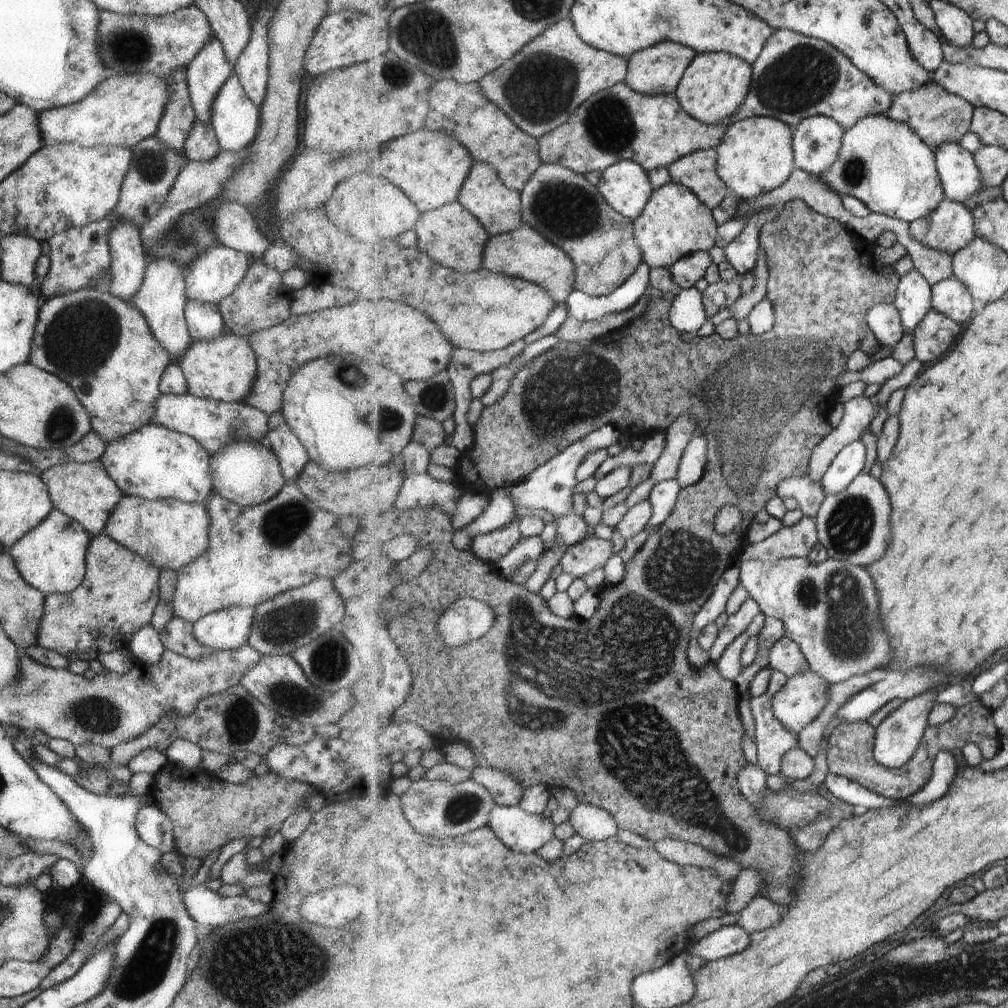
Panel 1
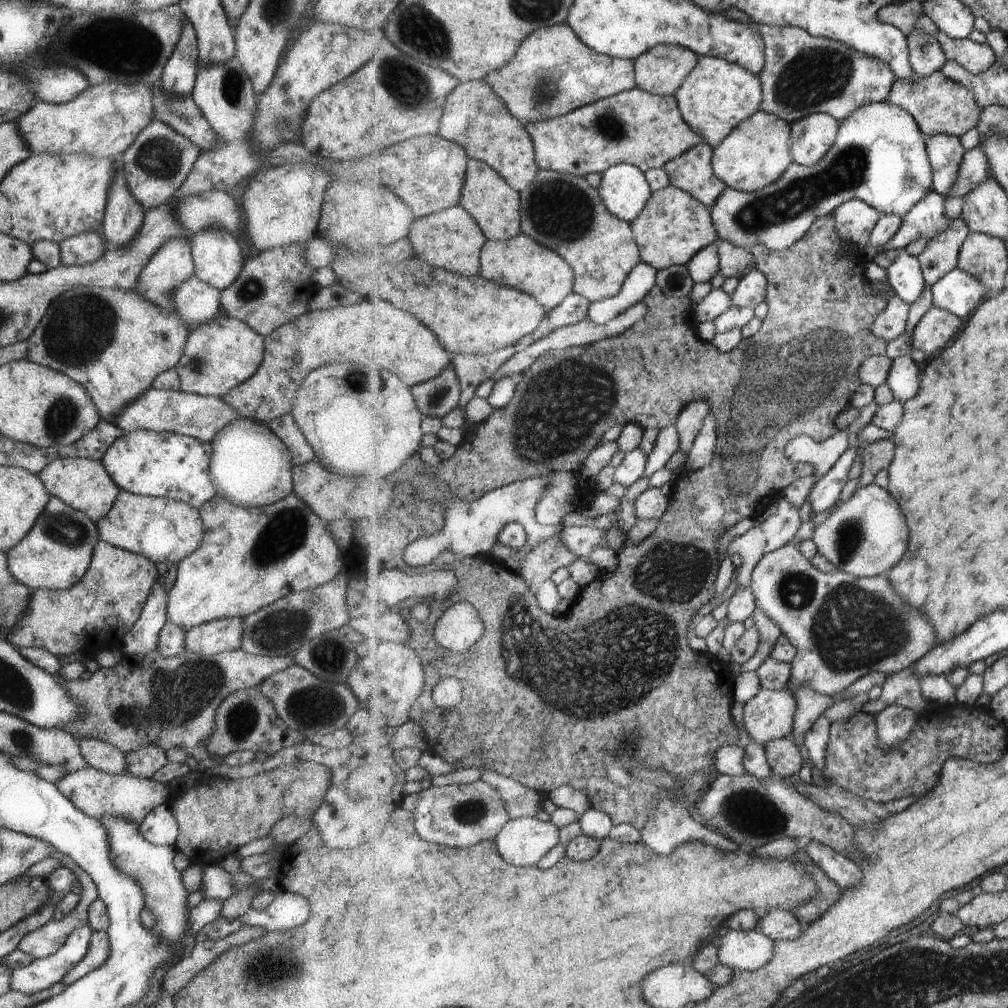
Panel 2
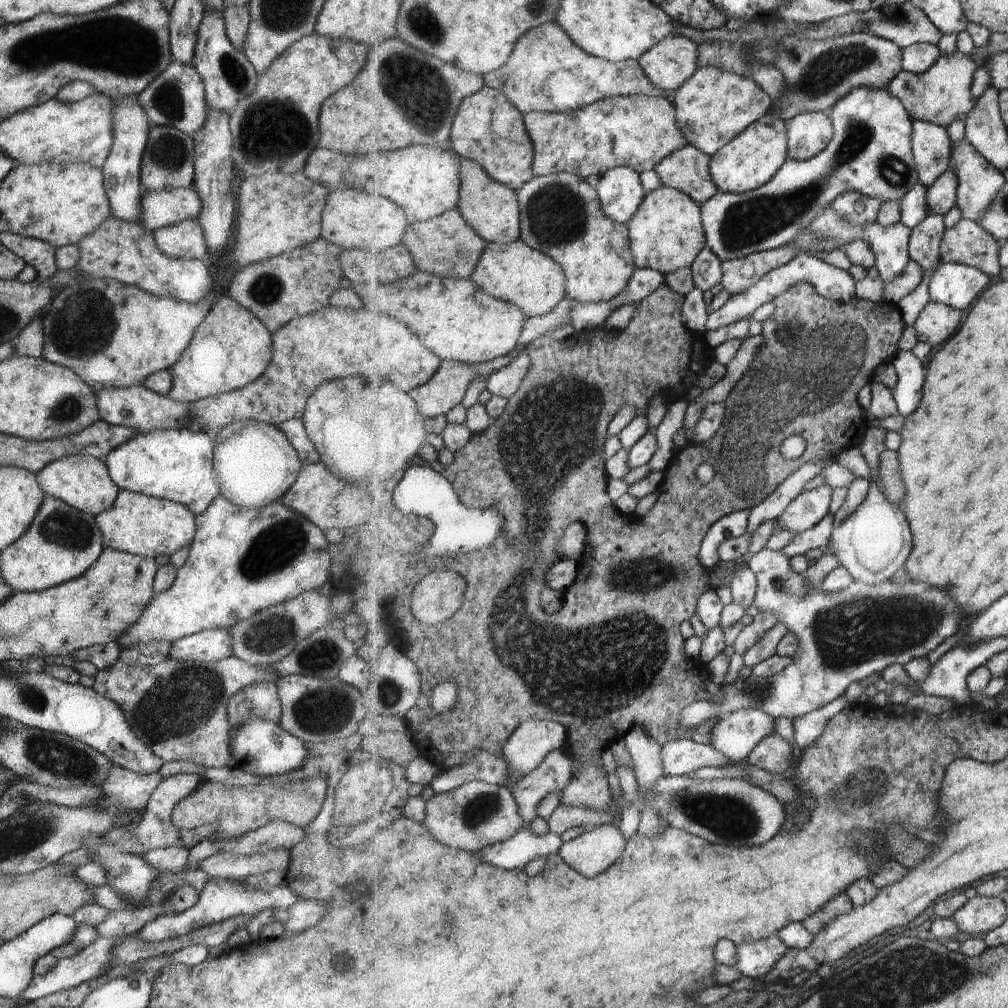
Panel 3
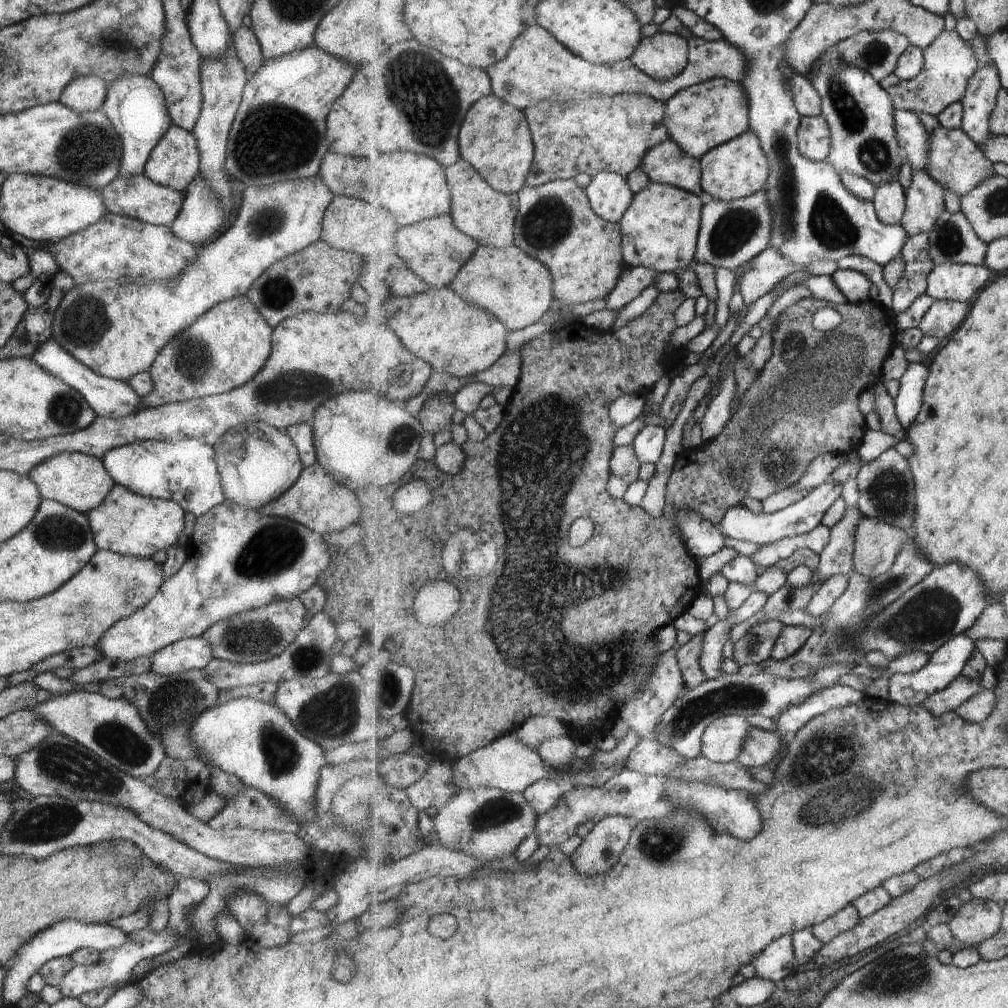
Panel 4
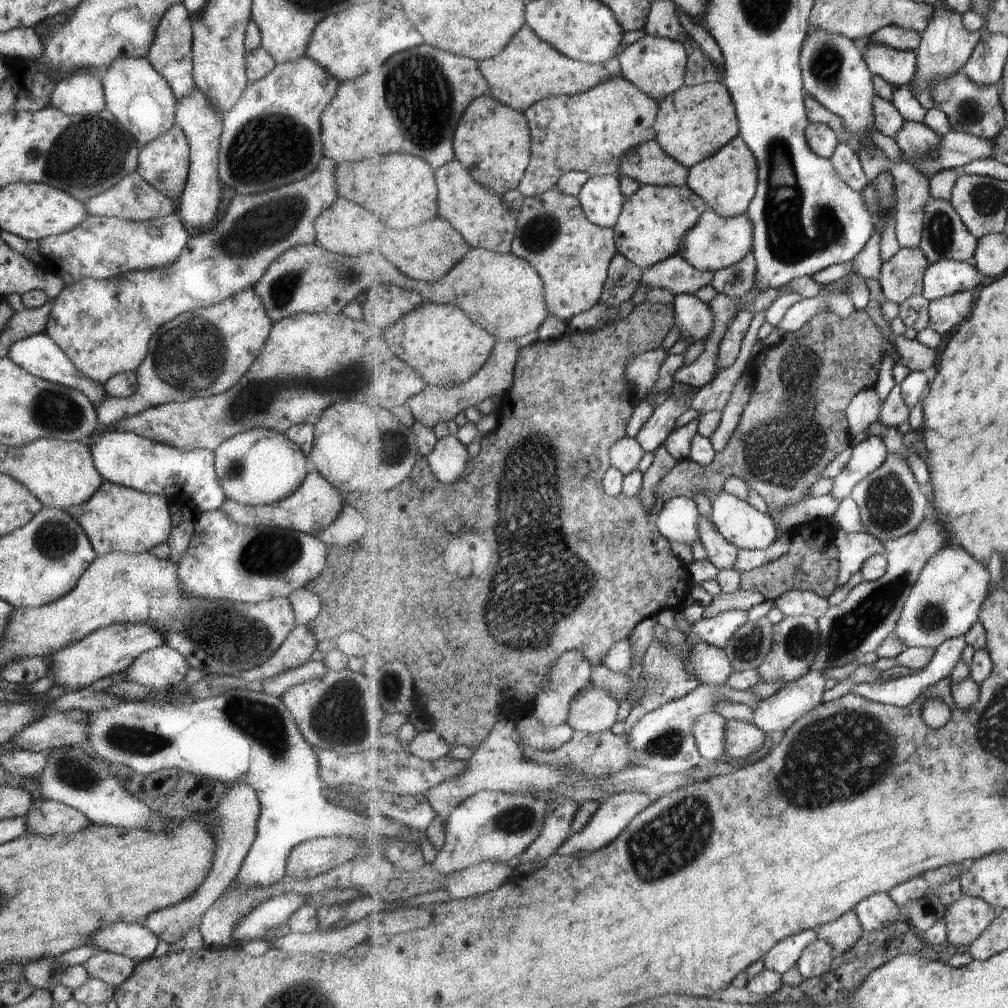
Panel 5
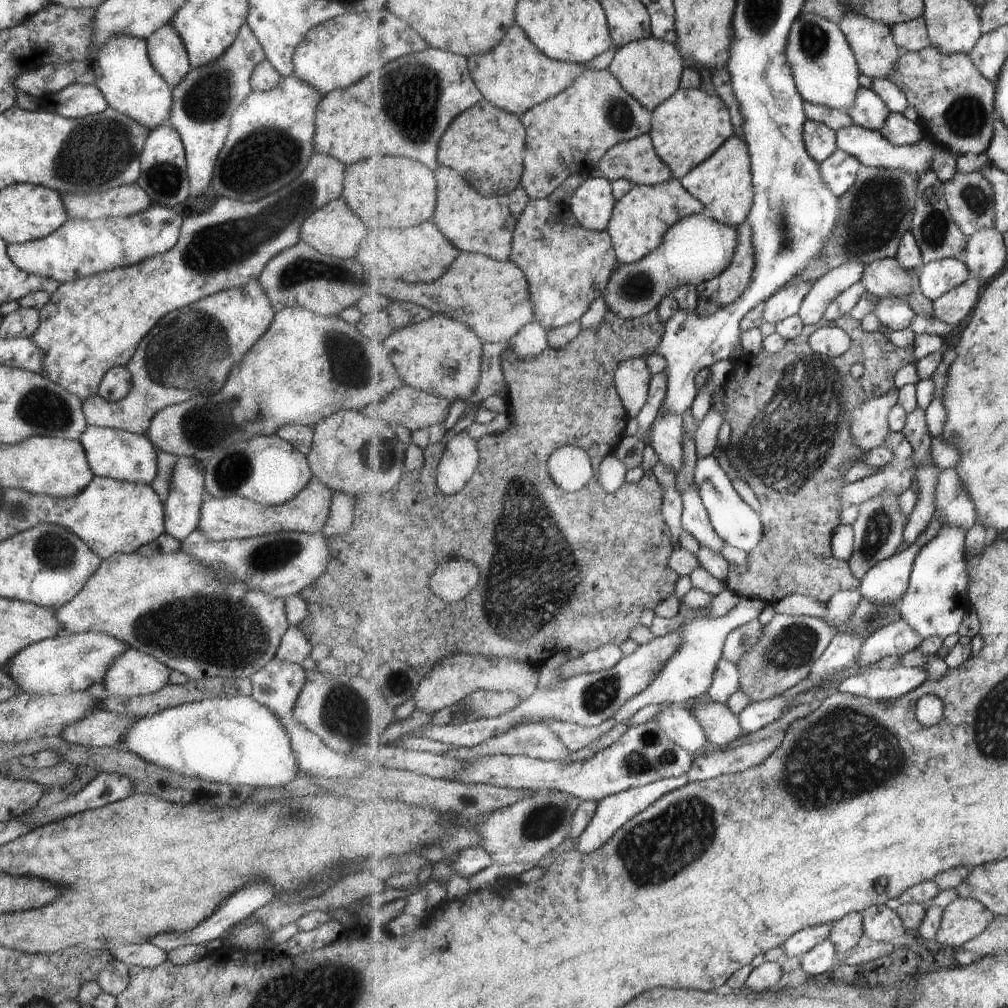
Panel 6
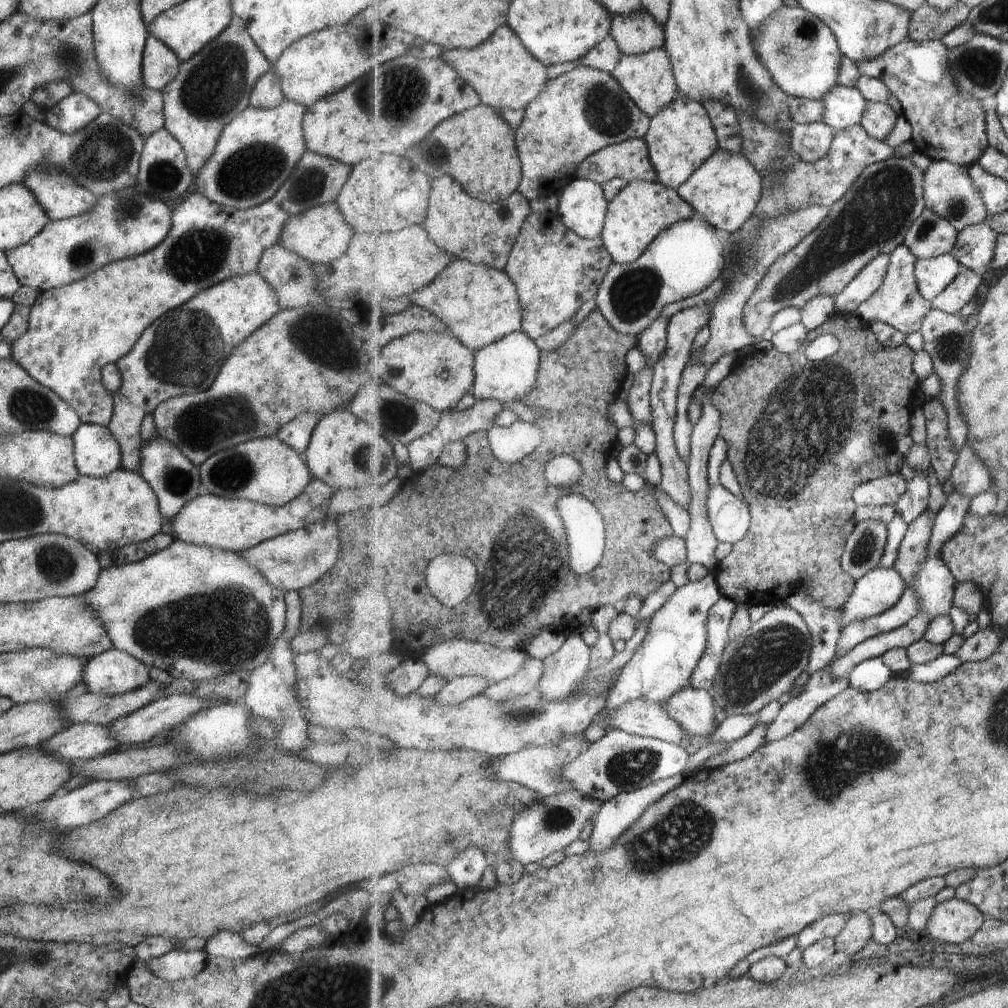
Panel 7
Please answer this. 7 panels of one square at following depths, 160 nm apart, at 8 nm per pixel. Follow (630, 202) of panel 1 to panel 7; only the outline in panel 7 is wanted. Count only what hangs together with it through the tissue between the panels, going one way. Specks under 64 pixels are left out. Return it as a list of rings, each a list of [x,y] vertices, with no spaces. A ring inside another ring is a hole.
[[[573,178],[559,194],[558,212],[568,229],[585,239],[596,239],[604,231],[608,204],[600,184]]]

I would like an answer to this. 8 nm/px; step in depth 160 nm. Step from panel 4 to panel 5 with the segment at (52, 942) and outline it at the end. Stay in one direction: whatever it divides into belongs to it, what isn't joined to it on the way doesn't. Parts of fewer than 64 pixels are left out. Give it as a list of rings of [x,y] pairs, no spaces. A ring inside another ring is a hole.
[[[135,923],[104,925],[90,937],[90,944],[99,950],[140,961],[152,956],[158,938],[147,927]]]

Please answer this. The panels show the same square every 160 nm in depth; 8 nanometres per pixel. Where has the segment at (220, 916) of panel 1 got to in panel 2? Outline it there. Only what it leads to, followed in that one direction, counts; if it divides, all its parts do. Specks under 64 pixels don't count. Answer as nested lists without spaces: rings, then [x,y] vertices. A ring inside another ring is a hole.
[[[282,890],[274,896],[266,909],[258,911],[249,907],[238,919],[247,927],[286,931],[302,925],[308,919],[309,913],[310,906],[305,897]]]

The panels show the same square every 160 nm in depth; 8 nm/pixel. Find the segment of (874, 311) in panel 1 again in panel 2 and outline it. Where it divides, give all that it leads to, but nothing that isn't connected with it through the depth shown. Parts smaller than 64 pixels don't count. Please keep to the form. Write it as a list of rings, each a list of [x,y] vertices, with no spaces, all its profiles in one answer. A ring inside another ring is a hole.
[[[889,293],[888,307],[875,321],[873,332],[890,343],[905,332],[907,318],[909,318],[909,304],[897,293]]]

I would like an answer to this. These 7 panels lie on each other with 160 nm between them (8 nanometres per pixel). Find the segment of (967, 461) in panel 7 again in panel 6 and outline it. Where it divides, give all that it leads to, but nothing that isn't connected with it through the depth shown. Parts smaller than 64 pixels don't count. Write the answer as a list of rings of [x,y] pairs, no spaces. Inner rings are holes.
[[[945,469],[936,486],[936,512],[942,518],[942,525],[957,525],[971,530],[978,520],[975,503],[964,487],[957,469]]]

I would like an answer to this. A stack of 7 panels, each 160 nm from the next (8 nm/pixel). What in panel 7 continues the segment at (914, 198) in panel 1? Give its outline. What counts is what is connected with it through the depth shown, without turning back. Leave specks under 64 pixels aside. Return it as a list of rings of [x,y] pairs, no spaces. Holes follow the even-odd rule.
[[[801,5],[781,7],[758,33],[752,35],[752,44],[774,82],[792,97],[821,101],[833,87],[838,86],[843,56],[839,40],[829,25]],[[701,216],[673,223],[649,245],[639,260],[626,265],[614,262],[609,267],[608,274],[605,275],[604,283],[595,300],[597,308],[605,318],[608,318],[618,333],[639,336],[643,330],[647,330],[657,320],[657,316],[667,304],[673,304],[677,300],[685,300],[689,296],[703,292],[722,276],[726,266],[724,244],[724,235]]]

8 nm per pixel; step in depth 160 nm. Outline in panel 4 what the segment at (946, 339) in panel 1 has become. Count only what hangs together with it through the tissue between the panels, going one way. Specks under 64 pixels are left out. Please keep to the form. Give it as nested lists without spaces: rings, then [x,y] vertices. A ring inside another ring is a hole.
[[[936,300],[923,317],[920,329],[927,336],[940,341],[951,336],[969,316],[971,303],[961,301]]]

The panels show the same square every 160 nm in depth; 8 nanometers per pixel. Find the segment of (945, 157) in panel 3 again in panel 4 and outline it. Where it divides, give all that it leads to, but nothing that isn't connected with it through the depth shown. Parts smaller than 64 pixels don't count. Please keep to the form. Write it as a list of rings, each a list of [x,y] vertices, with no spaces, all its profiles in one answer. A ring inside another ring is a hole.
[[[896,108],[896,133],[913,171],[925,171],[931,163],[931,132],[921,122],[918,114]]]

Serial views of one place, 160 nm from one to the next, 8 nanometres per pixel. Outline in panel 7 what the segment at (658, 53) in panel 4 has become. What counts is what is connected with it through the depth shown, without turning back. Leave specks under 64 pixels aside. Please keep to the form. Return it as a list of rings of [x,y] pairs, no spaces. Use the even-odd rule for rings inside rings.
[[[665,47],[640,55],[624,54],[612,75],[620,81],[620,85],[629,93],[637,106],[651,118],[657,116],[665,107],[681,96],[672,60]]]

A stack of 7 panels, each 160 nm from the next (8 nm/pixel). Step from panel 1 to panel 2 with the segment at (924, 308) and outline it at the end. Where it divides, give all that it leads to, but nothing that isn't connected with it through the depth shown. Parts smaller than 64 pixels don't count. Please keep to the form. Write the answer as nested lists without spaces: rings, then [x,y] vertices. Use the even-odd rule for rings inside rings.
[[[906,248],[900,249],[894,263],[887,271],[887,286],[907,304],[913,304],[925,288],[926,280],[919,257],[914,257]]]

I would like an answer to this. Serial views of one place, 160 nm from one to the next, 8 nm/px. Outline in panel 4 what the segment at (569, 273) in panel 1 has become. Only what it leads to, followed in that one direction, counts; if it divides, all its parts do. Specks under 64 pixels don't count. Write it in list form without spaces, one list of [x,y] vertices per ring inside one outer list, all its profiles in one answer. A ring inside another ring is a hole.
[[[480,245],[469,262],[460,270],[459,276],[447,286],[459,293],[469,304],[485,309],[508,326],[511,331],[518,331],[538,323],[555,300],[553,273],[540,261],[525,254],[517,245],[506,249]]]

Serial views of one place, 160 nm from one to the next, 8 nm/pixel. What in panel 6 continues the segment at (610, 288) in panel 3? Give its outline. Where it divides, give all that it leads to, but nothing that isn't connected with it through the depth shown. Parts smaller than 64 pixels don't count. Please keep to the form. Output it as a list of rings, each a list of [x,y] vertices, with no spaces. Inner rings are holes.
[[[552,198],[547,199],[530,199],[528,207],[525,208],[524,214],[520,216],[519,222],[516,224],[516,231],[514,232],[512,255],[510,256],[511,262],[519,265],[528,278],[529,288],[531,292],[531,298],[535,308],[535,322],[543,325],[547,329],[559,328],[559,326],[565,326],[569,322],[578,321],[593,304],[593,300],[597,300],[599,296],[603,297],[605,291],[608,290],[609,281],[612,278],[612,273],[617,267],[618,258],[616,257],[616,248],[612,243],[612,236],[609,231],[590,231],[586,229],[576,219],[576,216],[571,212],[571,209],[567,204],[561,204],[560,202],[551,201]]]

